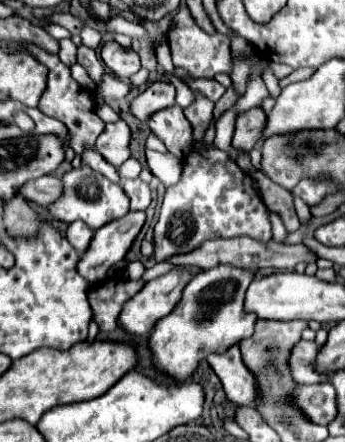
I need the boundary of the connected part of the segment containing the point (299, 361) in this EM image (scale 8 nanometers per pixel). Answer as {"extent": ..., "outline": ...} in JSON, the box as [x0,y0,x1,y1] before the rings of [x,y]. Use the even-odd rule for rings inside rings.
{"extent":[289,341,329,383],"outline":[[[299,341],[293,345],[291,355],[289,355],[289,371],[291,377],[297,383],[323,383],[329,381],[327,375],[319,375],[313,371],[313,359],[315,359],[315,351],[317,351],[317,343],[315,341]]]}

